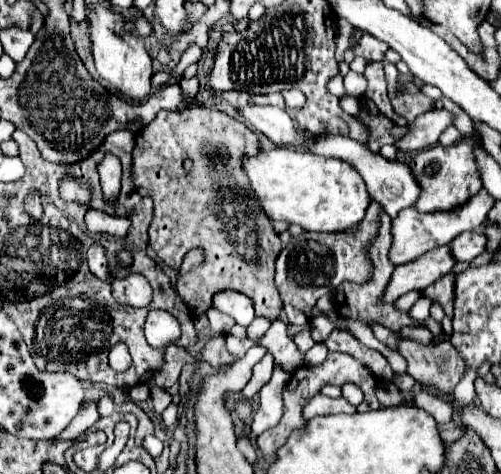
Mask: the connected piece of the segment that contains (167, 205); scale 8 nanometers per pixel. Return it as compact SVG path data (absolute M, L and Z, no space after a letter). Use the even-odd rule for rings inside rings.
M206 105L188 107L188 109L184 109L182 113L160 111L158 117L156 117L150 125L146 125L144 129L140 129L138 135L136 135L134 163L132 163L134 185L136 185L136 189L138 189L140 195L148 195L148 197L152 197L152 201L154 201L154 219L152 219L150 231L148 231L148 235L150 235L150 245L154 247L156 255L158 255L166 265L174 267L176 271L178 271L178 267L180 267L180 259L184 259L184 255L186 255L192 247L202 249L202 251L204 251L204 257L206 257L202 265L198 265L198 267L194 267L190 273L182 275L182 281L176 281L176 291L178 291L180 299L188 305L188 309L190 309L194 315L202 315L202 313L210 307L210 301L212 301L212 297L214 297L218 291L222 291L222 289L234 289L234 291L240 291L240 293L244 293L246 297L252 299L258 317L266 317L268 321L276 321L276 319L280 317L282 299L280 299L280 293L278 293L276 283L274 283L274 263L276 263L276 259L278 259L278 255L280 255L280 249L282 249L280 237L274 233L270 219L266 219L266 215L262 215L262 209L258 207L258 201L254 199L254 195L250 195L250 185L246 183L246 175L242 175L242 155L256 155L256 153L260 151L258 147L260 147L260 143L258 143L256 133L254 133L252 129L248 129L248 125L246 125L244 121L240 121L240 119L236 119L236 117L230 117L230 115L226 115L226 113L222 113L222 111L214 109L214 107L206 107ZM184 159L194 159L194 175L186 175L186 171L182 171Z

